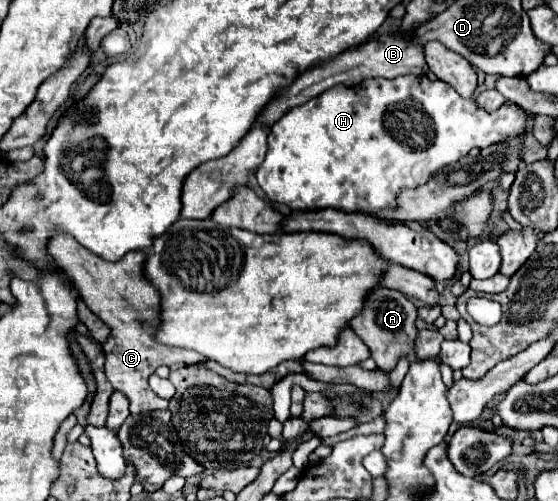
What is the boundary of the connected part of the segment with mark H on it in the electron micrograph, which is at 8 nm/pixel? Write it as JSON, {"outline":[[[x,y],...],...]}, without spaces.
{"outline":[[[398,76],[394,80],[372,78],[360,86],[334,86],[318,98],[296,106],[284,114],[270,130],[268,154],[256,172],[260,188],[272,202],[290,206],[292,210],[336,208],[344,212],[366,212],[394,208],[398,190],[418,186],[438,168],[446,168],[464,158],[472,148],[488,148],[508,142],[526,130],[528,116],[506,102],[494,112],[482,110],[478,102],[462,98],[450,84],[428,80],[426,76]]]}

